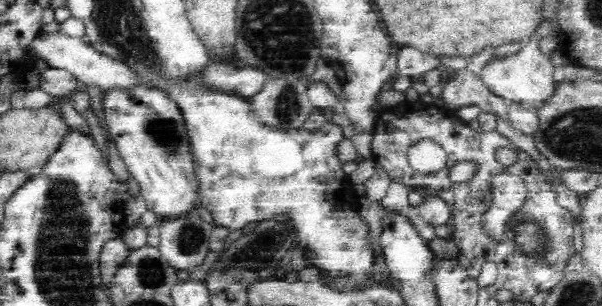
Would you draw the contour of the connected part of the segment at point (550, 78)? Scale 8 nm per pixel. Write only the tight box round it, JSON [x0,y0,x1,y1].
[480,21,558,110]

